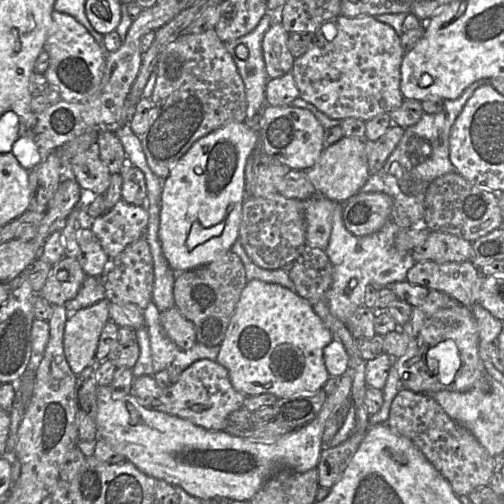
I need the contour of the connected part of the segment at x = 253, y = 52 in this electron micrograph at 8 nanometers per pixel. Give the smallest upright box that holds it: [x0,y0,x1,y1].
[225,7,273,122]

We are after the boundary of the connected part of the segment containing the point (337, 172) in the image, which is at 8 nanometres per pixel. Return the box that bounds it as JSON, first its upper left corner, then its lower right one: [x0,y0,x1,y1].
[306,136,370,203]

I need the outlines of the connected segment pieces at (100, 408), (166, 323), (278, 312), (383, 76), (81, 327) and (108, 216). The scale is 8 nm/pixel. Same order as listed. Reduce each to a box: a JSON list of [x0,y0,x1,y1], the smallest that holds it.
[[97,374,352,501],[160,306,196,350],[216,279,333,399],[292,15,404,122],[64,298,111,375],[89,199,149,259]]

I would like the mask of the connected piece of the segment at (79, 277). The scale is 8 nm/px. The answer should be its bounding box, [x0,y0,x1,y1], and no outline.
[37,256,86,305]

